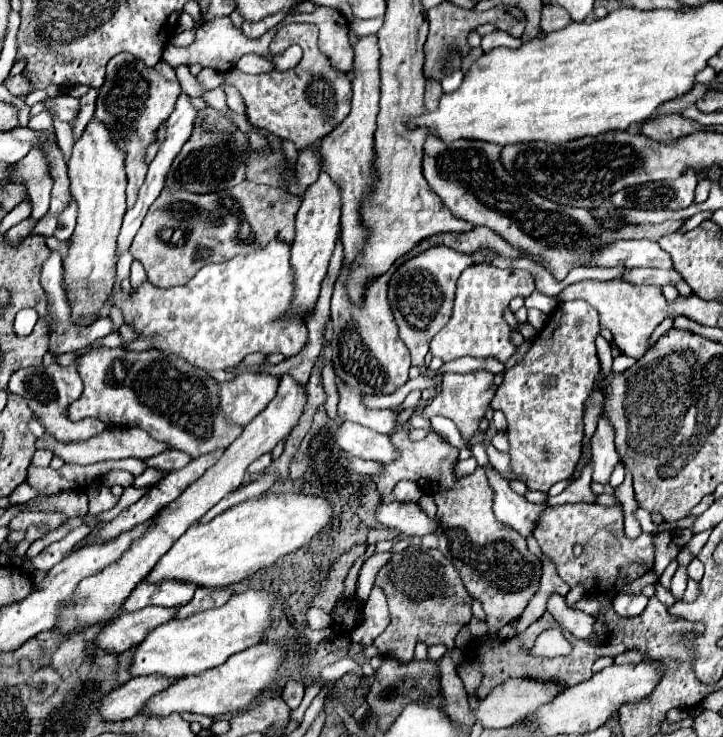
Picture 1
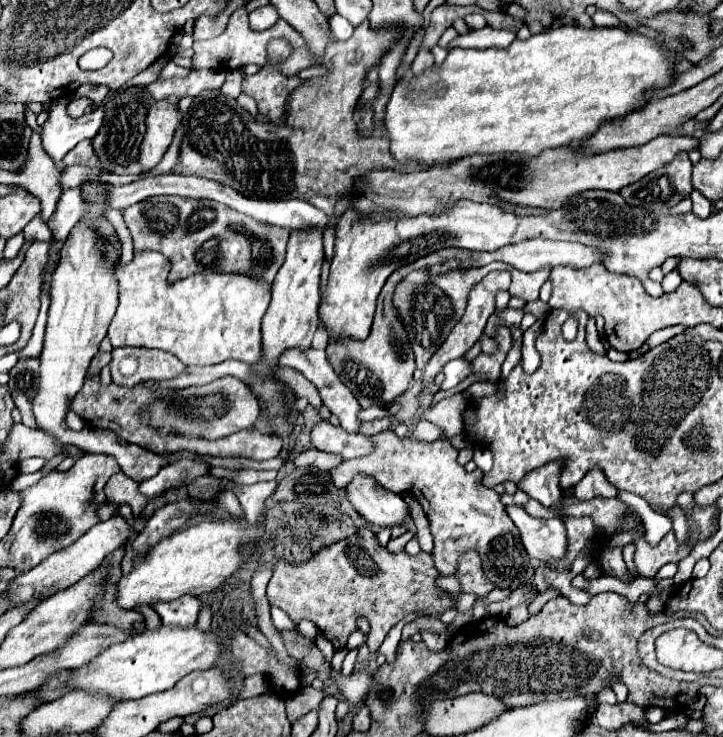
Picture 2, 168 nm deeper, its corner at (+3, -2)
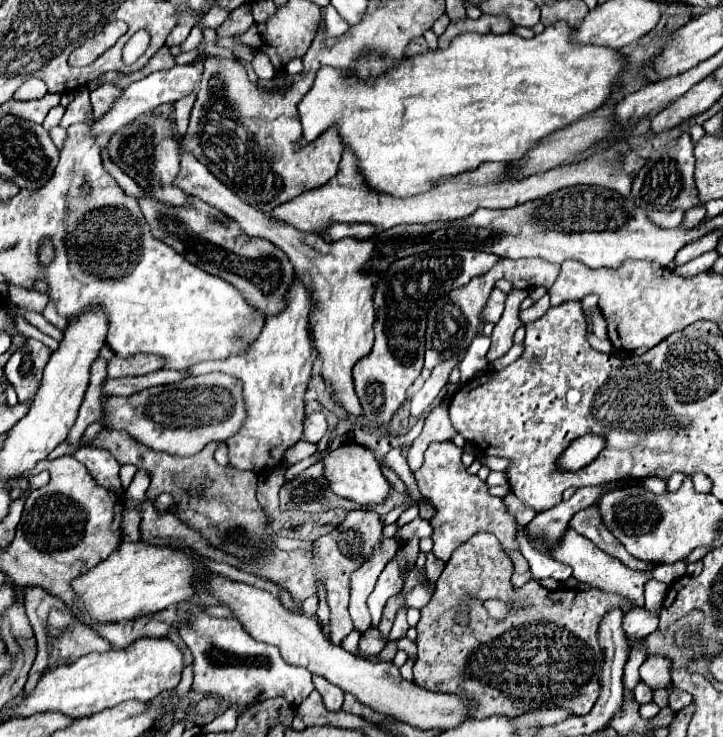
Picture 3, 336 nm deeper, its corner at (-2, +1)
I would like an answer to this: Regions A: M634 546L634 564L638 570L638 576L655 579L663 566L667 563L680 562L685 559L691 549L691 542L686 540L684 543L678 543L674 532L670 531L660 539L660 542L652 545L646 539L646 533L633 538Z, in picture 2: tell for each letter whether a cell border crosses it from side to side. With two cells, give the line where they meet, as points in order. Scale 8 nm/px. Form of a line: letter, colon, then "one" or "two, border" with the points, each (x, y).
A: one

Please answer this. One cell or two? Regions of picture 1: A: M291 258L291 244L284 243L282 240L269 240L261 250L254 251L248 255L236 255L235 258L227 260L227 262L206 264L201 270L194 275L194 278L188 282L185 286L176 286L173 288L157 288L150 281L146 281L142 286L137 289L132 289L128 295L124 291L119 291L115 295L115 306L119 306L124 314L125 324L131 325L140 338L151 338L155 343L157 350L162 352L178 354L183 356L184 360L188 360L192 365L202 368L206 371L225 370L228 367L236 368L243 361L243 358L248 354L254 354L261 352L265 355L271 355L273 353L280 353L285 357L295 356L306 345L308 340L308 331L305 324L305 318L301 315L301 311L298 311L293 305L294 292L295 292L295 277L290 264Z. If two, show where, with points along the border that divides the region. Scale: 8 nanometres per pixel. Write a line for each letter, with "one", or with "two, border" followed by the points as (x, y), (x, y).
A: one

